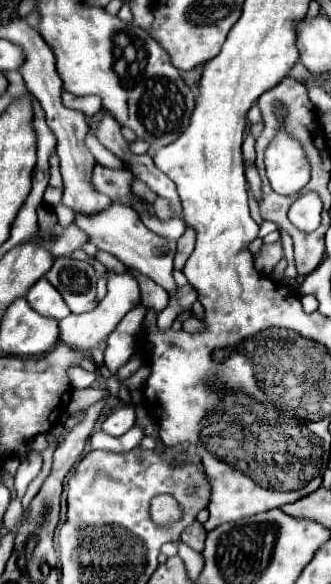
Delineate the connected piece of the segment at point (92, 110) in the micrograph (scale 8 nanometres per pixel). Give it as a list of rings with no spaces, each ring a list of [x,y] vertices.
[[[63,91],[61,97],[63,97],[65,107],[83,111],[87,117],[93,117],[93,115],[101,109],[101,99],[99,99],[99,97],[93,97],[93,95],[87,95],[87,97],[75,97],[73,93]]]

